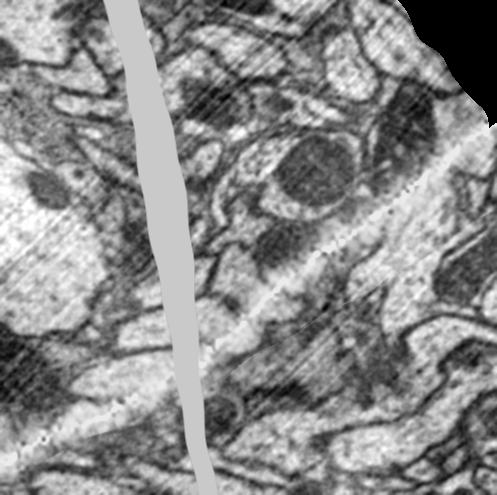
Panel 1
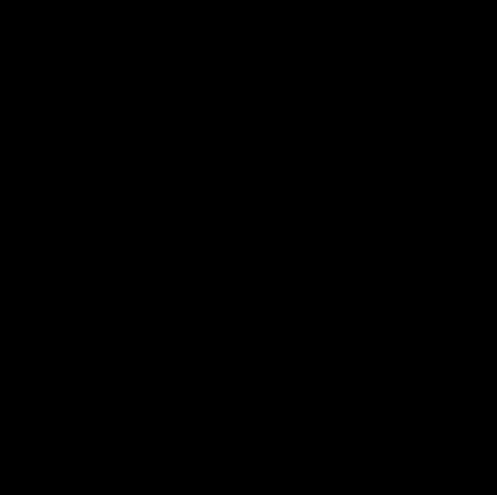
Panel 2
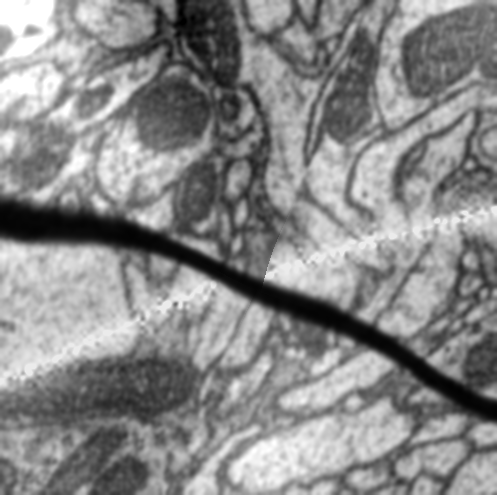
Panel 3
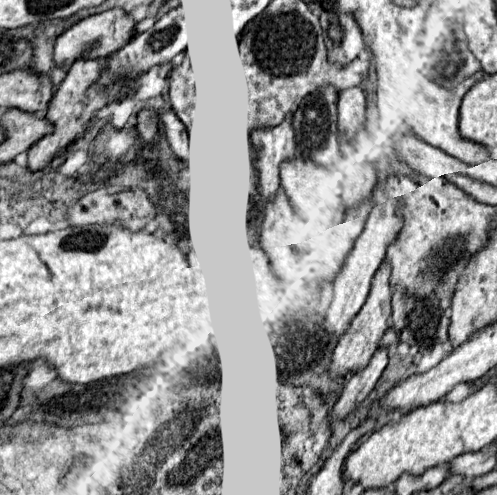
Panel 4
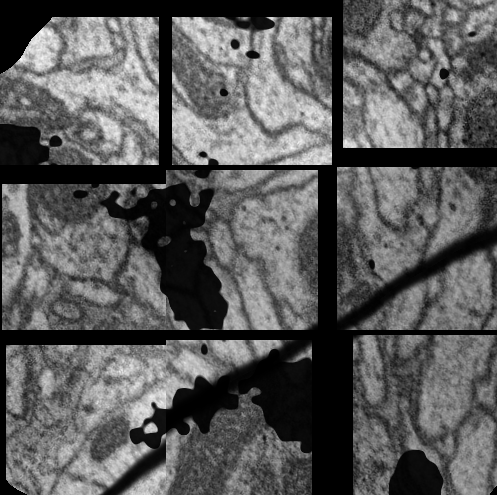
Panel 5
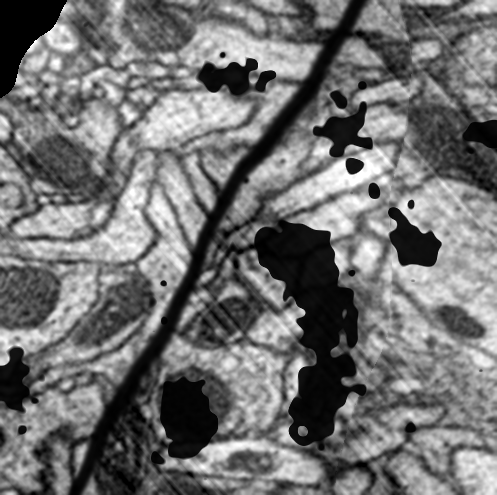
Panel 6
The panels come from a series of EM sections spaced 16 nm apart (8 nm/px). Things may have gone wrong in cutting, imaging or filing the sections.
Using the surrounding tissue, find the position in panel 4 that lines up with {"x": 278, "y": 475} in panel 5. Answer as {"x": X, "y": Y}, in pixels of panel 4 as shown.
{"x": 200, "y": 430}

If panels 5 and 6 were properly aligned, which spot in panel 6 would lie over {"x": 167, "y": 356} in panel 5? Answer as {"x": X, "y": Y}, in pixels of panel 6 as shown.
{"x": 361, "y": 280}

